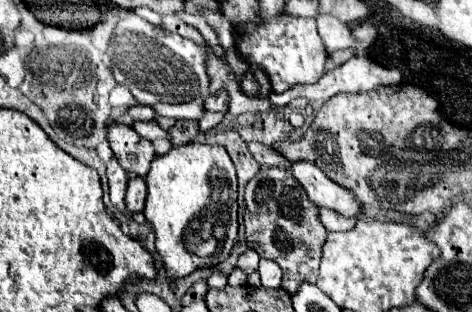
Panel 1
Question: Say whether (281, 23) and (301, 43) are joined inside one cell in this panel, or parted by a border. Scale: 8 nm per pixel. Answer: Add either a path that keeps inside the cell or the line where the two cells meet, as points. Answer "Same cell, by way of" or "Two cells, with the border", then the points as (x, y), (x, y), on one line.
Same cell, by way of (290, 19)

